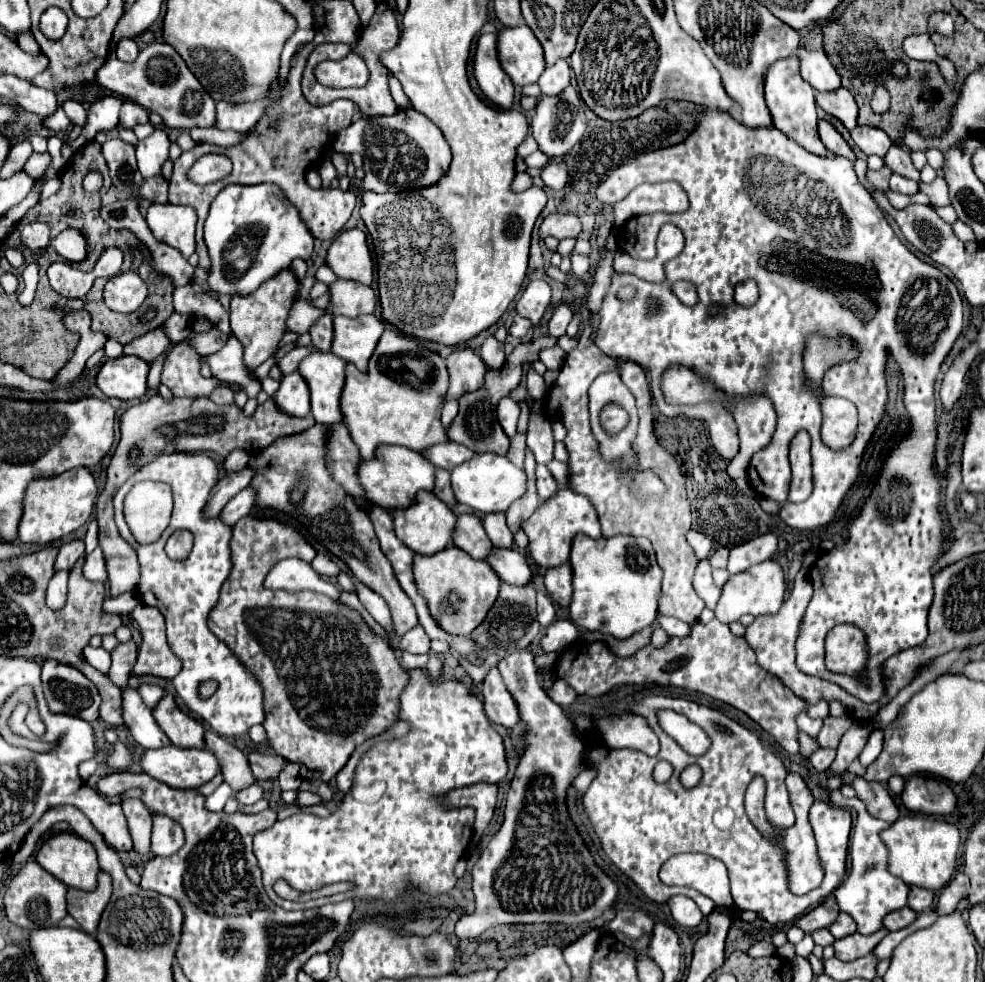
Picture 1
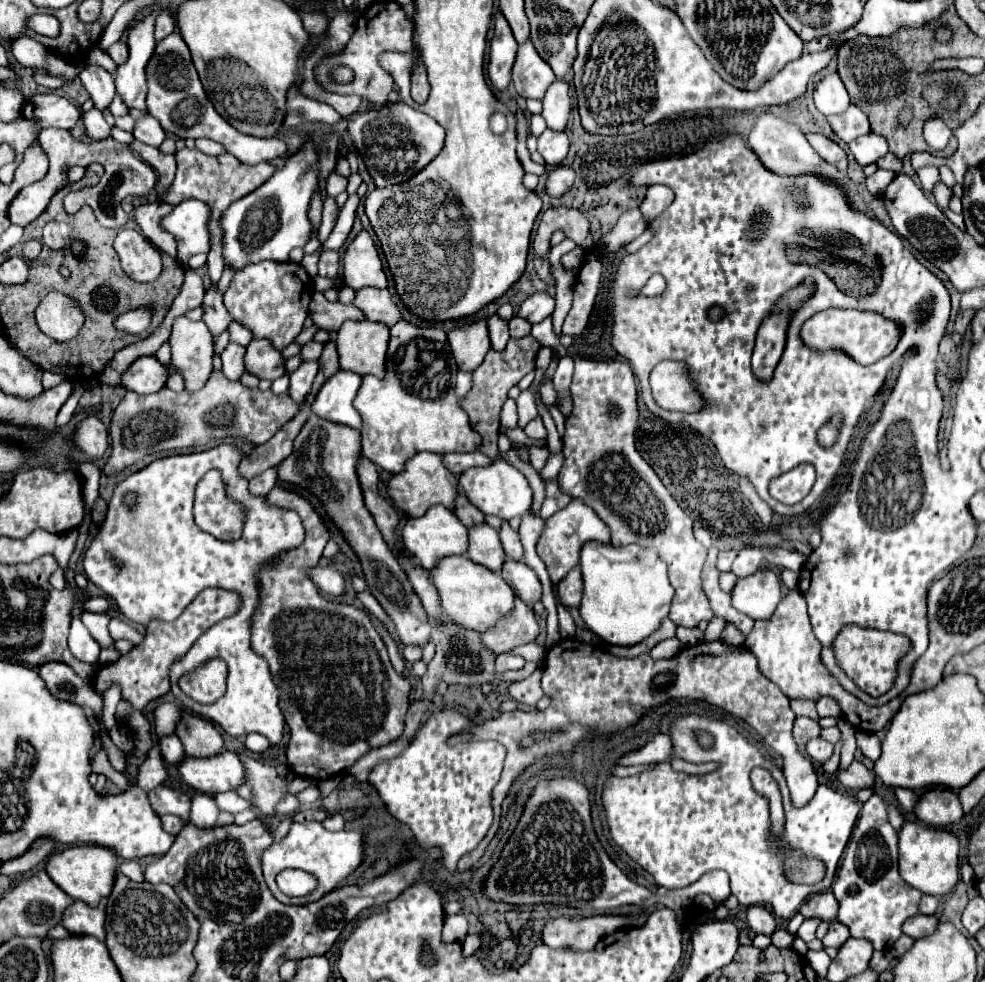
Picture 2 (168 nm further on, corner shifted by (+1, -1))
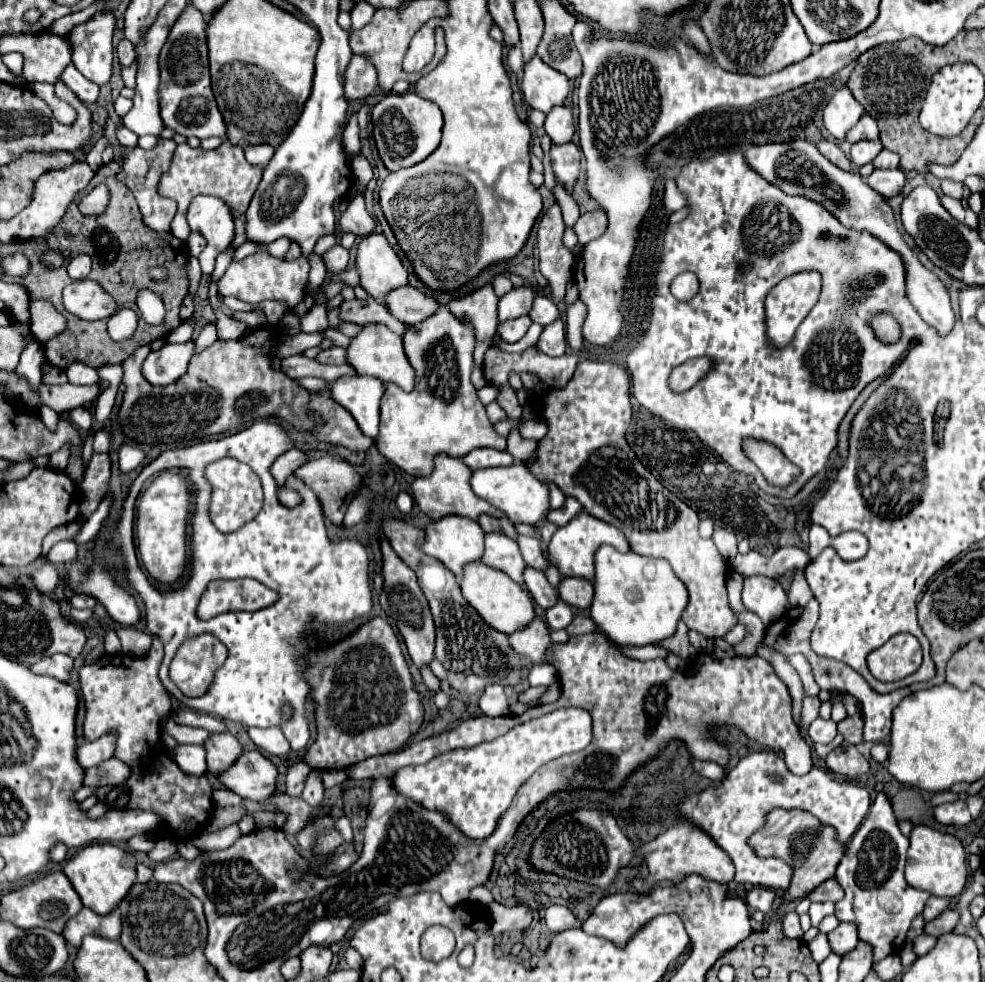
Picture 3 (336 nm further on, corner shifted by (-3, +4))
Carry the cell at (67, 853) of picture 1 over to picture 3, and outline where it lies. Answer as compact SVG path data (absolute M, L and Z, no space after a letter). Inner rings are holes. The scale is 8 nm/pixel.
M100 843L80 849L62 869L66 877L70 877L76 893L80 895L84 907L96 911L98 915L108 915L114 911L120 901L128 895L132 885L136 883L136 859L132 853L124 851L112 843Z

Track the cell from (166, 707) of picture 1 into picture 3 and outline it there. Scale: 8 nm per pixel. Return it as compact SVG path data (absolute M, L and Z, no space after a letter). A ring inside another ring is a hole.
M214 733L204 747L208 753L208 773L214 777L222 775L242 755L242 745L232 733Z

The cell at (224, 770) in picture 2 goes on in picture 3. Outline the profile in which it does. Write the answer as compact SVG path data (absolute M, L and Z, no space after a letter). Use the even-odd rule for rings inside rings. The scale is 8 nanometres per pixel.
M246 751L218 781L246 801L264 803L276 791L278 769L260 751Z

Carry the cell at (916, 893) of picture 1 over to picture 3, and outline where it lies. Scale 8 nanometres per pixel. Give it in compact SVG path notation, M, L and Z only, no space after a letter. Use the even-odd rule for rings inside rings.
M930 897L928 903L926 903L926 907L924 907L924 911L922 911L924 921L926 921L926 923L934 921L942 911L948 909L948 905L950 905L950 901L944 899L944 897Z

